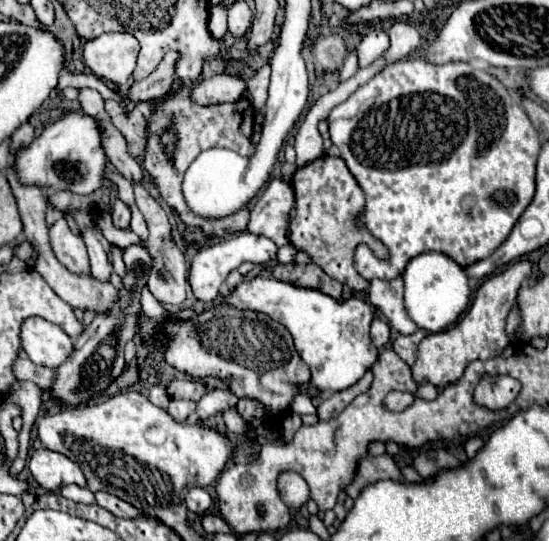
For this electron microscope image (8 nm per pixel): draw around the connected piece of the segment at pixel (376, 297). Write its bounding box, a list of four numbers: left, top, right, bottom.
[370,277,418,335]

